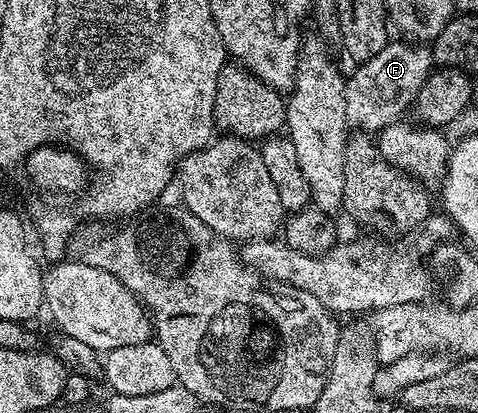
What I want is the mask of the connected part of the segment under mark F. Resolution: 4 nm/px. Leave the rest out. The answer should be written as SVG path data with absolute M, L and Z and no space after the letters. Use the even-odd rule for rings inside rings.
M391 40L380 52L369 55L361 63L361 73L351 73L346 81L347 120L351 127L377 132L399 121L403 115L399 104L410 104L410 96L417 98L435 65L431 47L411 45L409 41Z

